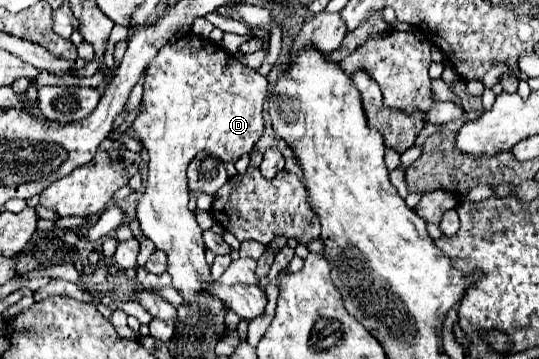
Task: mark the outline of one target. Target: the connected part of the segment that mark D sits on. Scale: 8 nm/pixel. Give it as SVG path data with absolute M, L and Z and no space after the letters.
M186 33L176 43L164 45L146 67L142 107L132 123L134 133L150 155L148 185L136 207L140 227L168 255L172 285L184 295L184 301L196 301L212 311L218 327L216 333L224 331L224 309L210 295L198 295L200 279L210 281L212 277L204 259L202 229L188 209L186 167L203 150L224 163L236 163L254 149L264 131L262 105L268 95L266 85L266 77L238 63L224 47Z

